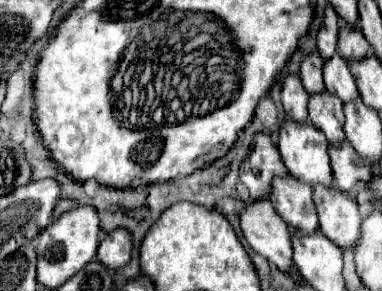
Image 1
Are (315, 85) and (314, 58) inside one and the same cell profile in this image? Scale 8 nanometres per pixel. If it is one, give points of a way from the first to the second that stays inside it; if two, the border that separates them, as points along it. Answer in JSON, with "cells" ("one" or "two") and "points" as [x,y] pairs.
{"cells":"one","points":[[307,61]]}

